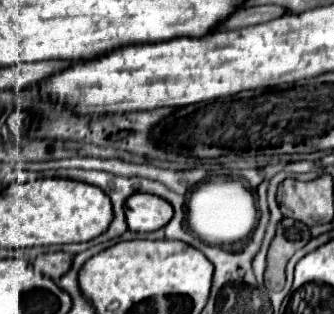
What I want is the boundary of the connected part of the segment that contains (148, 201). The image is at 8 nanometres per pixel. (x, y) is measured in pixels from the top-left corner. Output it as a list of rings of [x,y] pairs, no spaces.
[[[136,192],[126,200],[126,224],[132,232],[154,232],[158,228],[164,228],[174,210],[172,206],[154,194]]]

